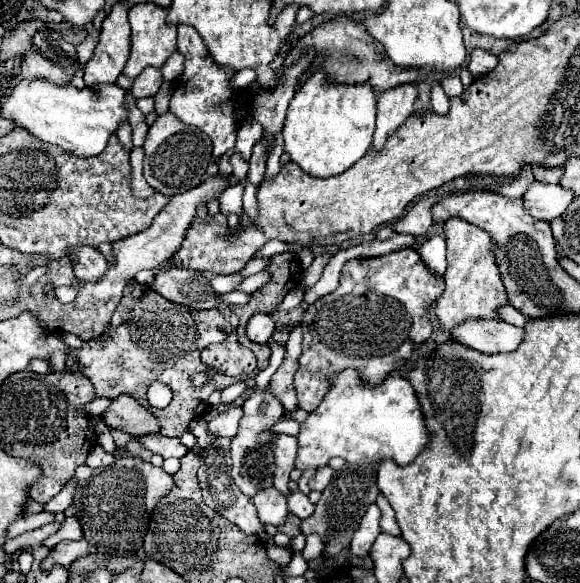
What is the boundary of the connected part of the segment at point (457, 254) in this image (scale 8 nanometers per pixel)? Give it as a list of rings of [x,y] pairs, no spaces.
[[[449,218],[443,226],[447,240],[447,272],[445,272],[445,292],[435,302],[435,312],[439,316],[441,328],[451,332],[457,324],[467,318],[497,318],[497,308],[507,304],[503,280],[499,266],[495,262],[493,238],[479,226],[469,224],[461,218]]]

